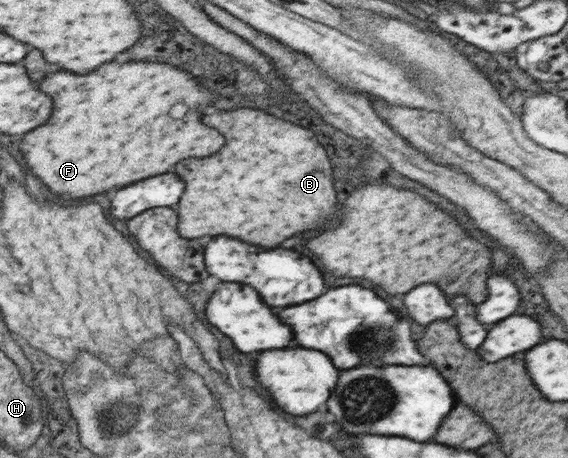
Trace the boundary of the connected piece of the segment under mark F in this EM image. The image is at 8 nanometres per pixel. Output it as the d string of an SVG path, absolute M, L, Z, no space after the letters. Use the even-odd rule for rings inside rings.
M105 64L105 70L97 68L97 72L83 76L59 72L47 76L39 88L53 96L53 108L57 108L57 112L49 124L43 124L29 132L29 136L23 136L19 150L31 172L57 196L67 194L75 200L101 194L111 188L123 188L131 182L169 172L181 158L205 158L217 152L203 150L203 146L219 148L223 144L215 130L201 128L201 124L193 120L197 118L197 106L209 104L213 94L195 84L187 72L169 64ZM181 80L187 114L181 116L179 122L179 118L169 116L167 100L171 110L181 104ZM183 118L189 118L191 124L185 124ZM183 124L185 128L173 128Z

